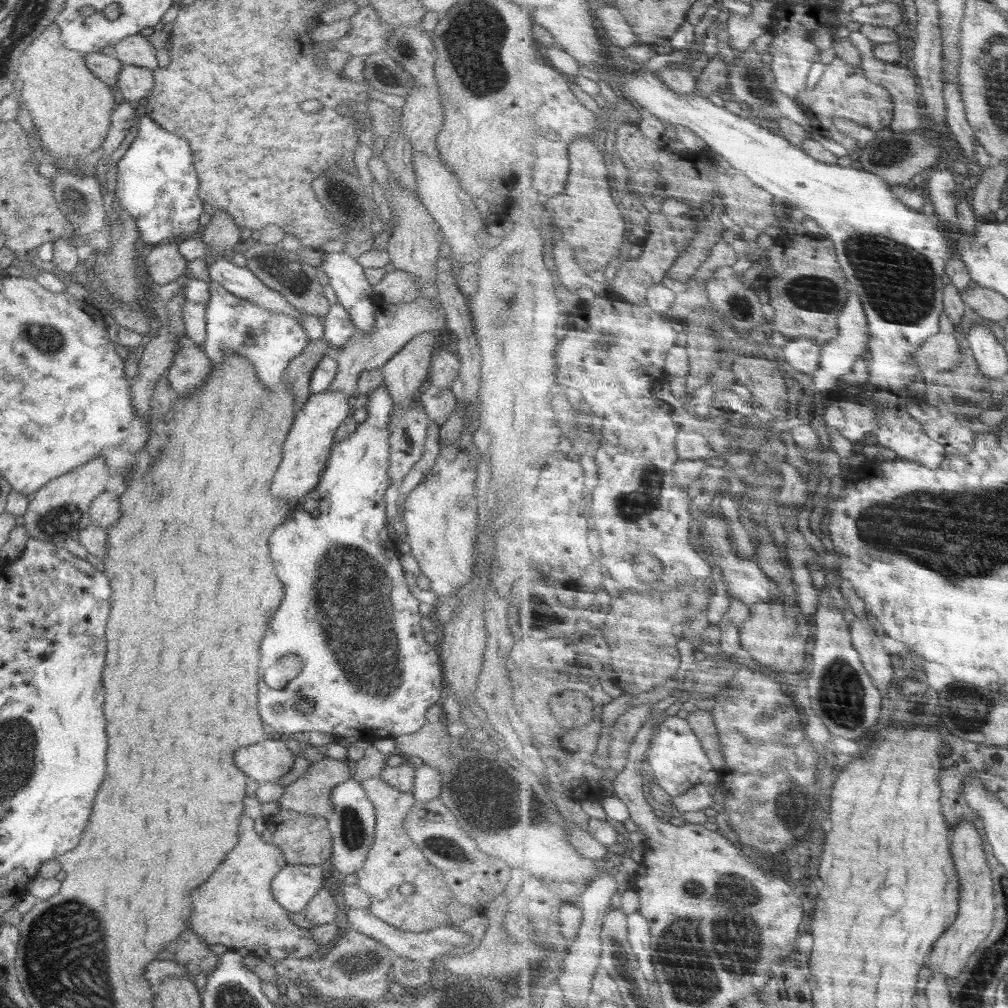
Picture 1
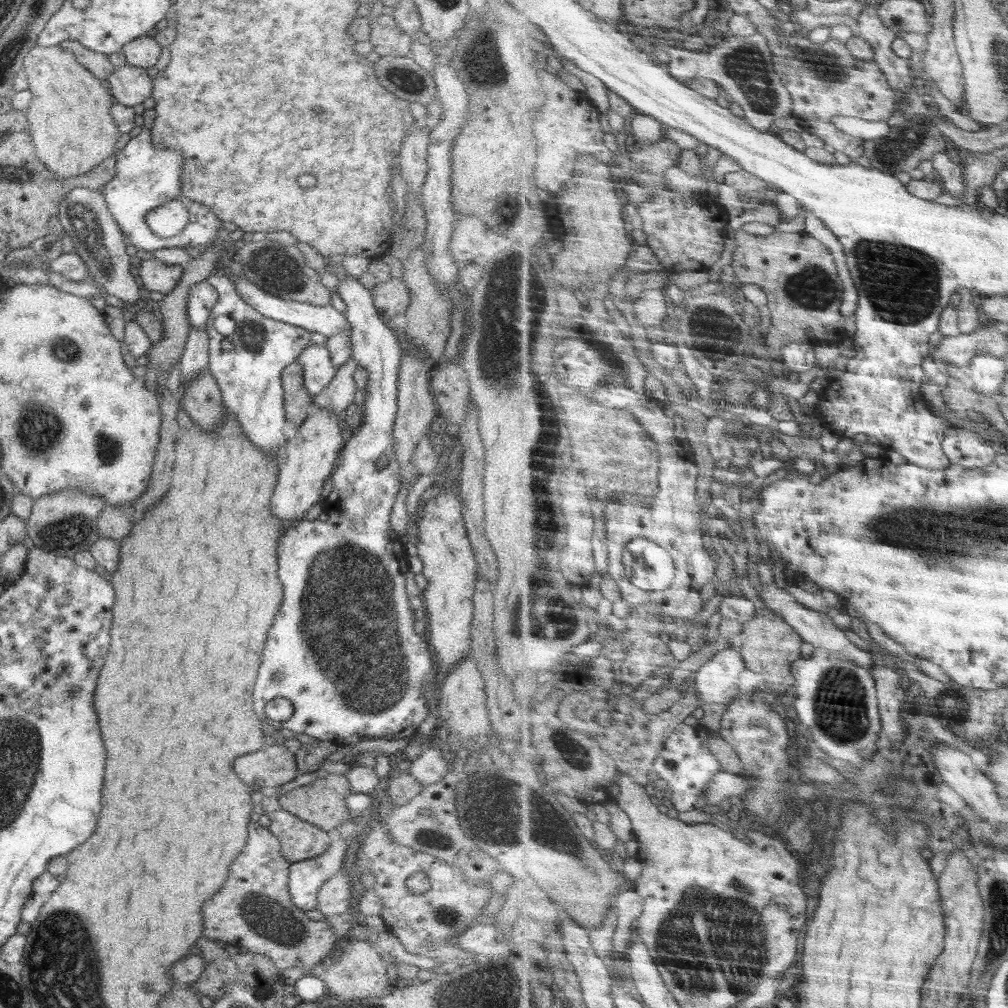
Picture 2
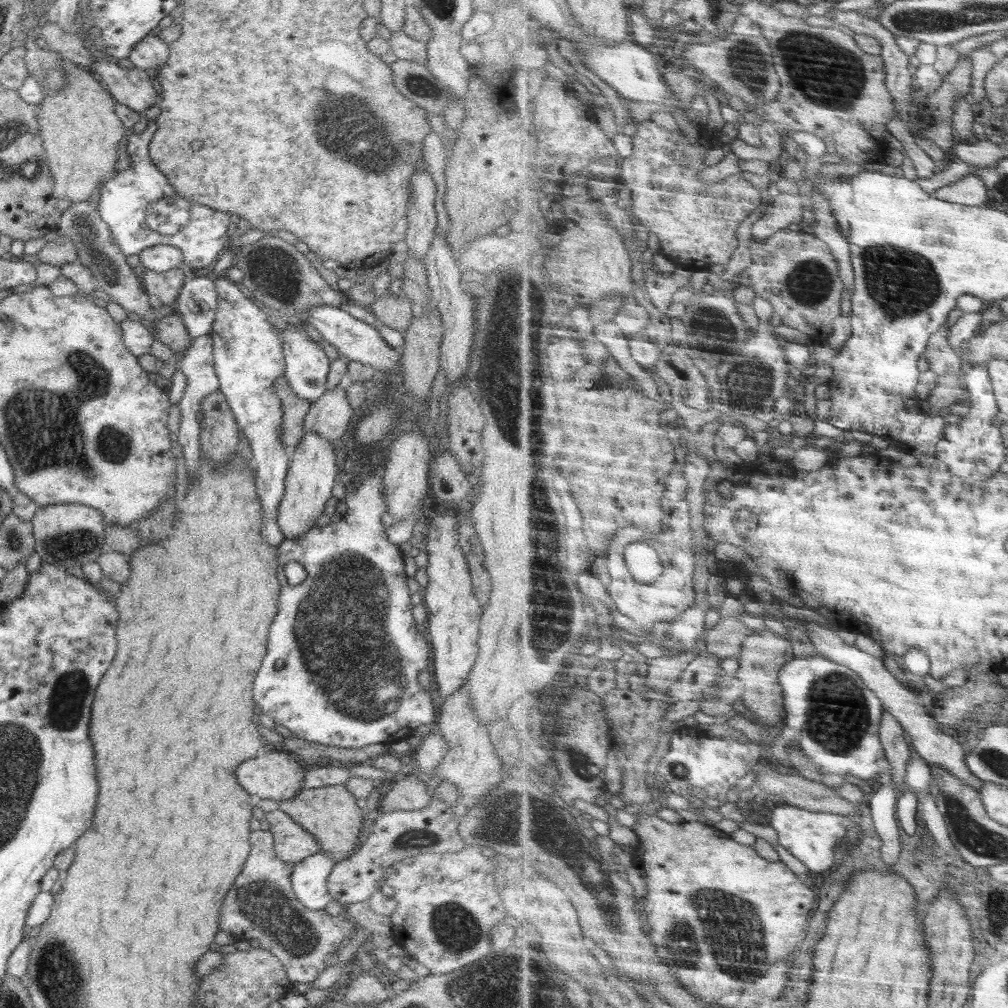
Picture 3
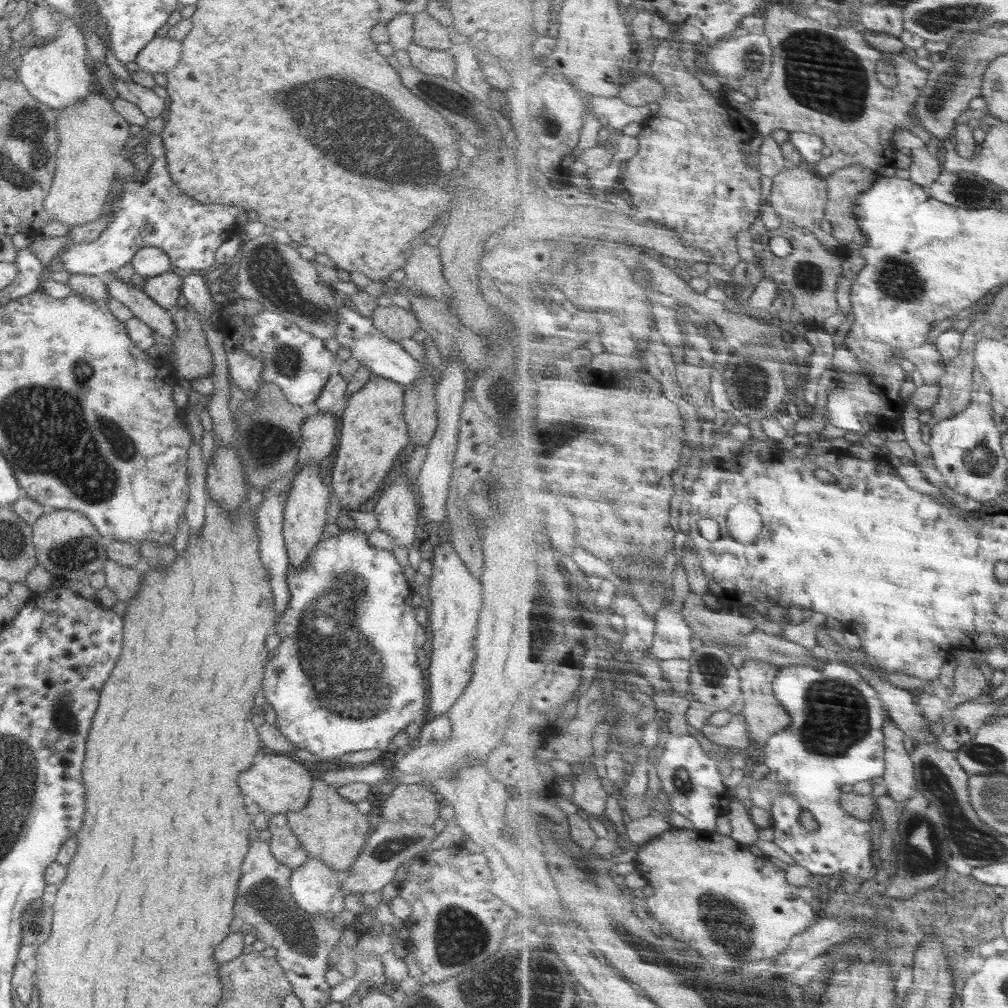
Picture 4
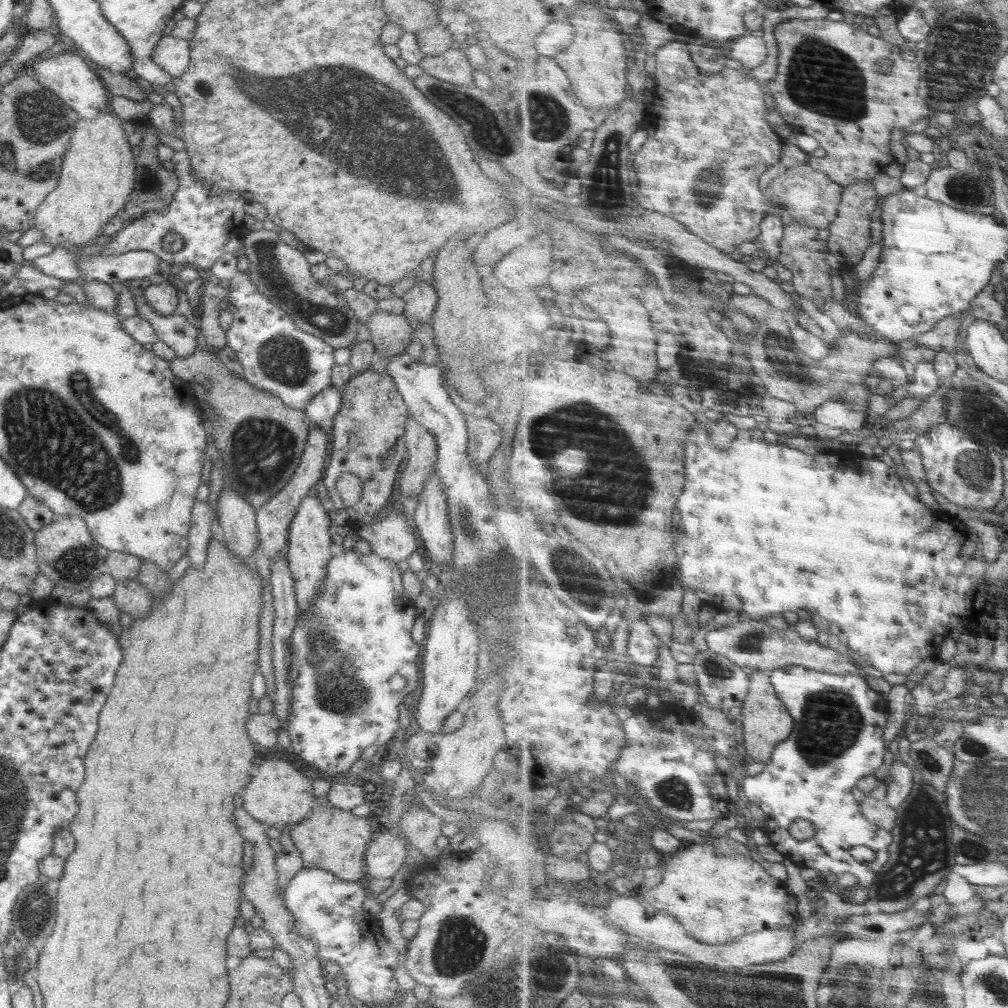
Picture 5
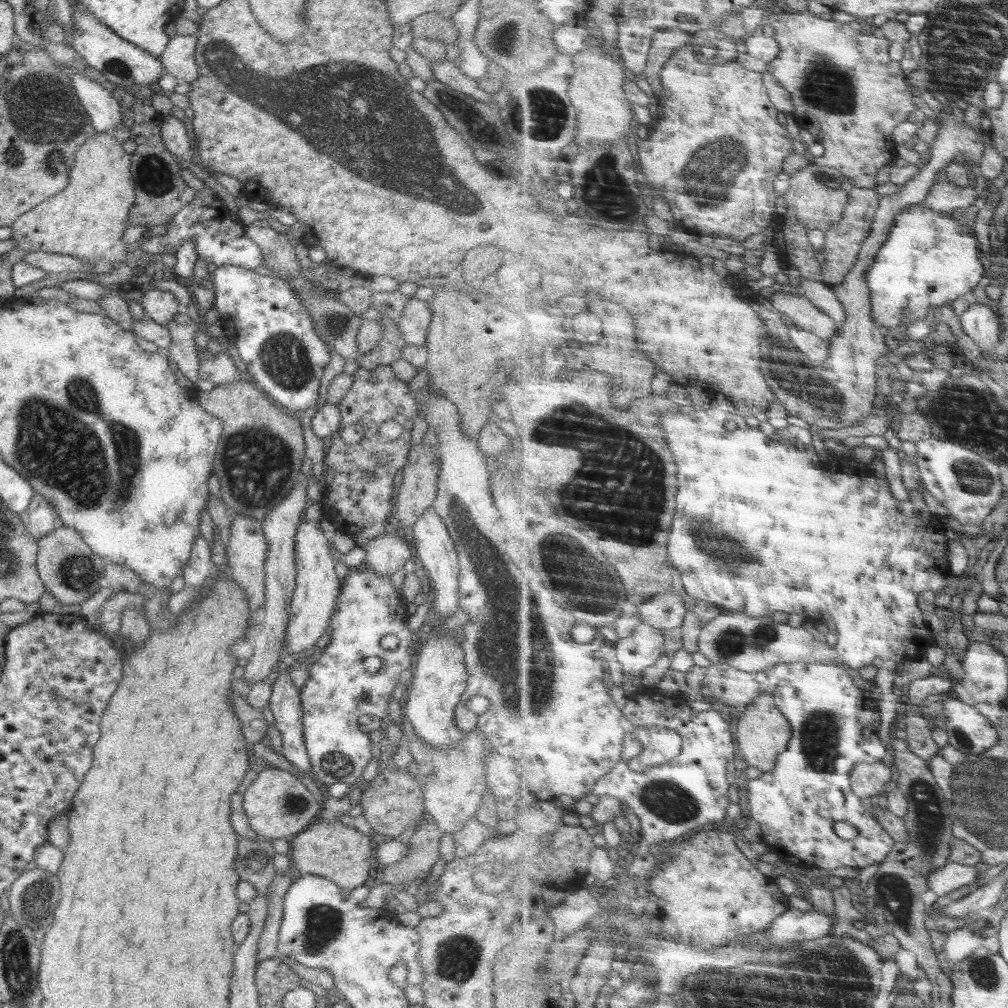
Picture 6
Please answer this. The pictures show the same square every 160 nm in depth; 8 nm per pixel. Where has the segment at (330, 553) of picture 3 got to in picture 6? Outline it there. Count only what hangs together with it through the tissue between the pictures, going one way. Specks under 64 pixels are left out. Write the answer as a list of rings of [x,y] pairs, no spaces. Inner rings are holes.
[[[362,564],[356,569],[351,569],[341,584],[338,604],[330,628],[332,638],[324,647],[324,654],[316,660],[317,664],[310,664],[310,678],[306,681],[305,688],[301,688],[299,694],[301,709],[303,710],[303,734],[304,744],[312,765],[312,771],[317,782],[324,787],[334,784],[334,782],[346,782],[354,786],[355,782],[362,776],[364,768],[372,759],[372,742],[369,734],[359,730],[358,718],[363,714],[368,714],[375,718],[377,723],[386,718],[388,714],[388,701],[391,698],[394,686],[398,684],[400,673],[404,670],[412,669],[412,660],[415,660],[414,652],[417,652],[418,641],[414,632],[407,624],[409,612],[404,600],[398,598],[394,585],[390,578],[379,577],[376,571],[368,564]],[[384,636],[396,636],[399,640],[395,650],[385,650],[380,647],[380,641]],[[380,657],[386,664],[382,672],[369,674],[362,665],[365,658]]]

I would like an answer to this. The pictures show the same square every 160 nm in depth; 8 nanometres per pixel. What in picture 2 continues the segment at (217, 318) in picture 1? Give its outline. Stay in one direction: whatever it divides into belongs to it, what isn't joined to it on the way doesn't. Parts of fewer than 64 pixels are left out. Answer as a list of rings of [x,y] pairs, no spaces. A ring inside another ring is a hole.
[[[217,272],[210,275],[207,281],[218,291],[218,300],[212,307],[206,325],[209,334],[207,370],[220,387],[225,407],[234,414],[244,434],[265,453],[272,453],[277,461],[282,460],[284,444],[288,439],[282,431],[287,418],[281,372],[294,363],[297,356],[311,344],[311,332],[272,320],[250,307],[235,290],[235,284],[228,273]],[[222,314],[236,322],[235,331],[228,337],[214,328],[214,320]]]

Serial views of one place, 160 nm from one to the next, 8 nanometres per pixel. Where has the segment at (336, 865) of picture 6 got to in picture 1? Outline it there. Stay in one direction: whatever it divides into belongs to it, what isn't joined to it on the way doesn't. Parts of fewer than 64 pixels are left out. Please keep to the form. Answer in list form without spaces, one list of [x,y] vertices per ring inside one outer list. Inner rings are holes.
[[[323,755],[320,762],[314,762],[307,768],[302,778],[285,785],[278,803],[282,809],[327,819],[334,810],[331,790],[352,778],[352,770],[353,767],[343,760]]]

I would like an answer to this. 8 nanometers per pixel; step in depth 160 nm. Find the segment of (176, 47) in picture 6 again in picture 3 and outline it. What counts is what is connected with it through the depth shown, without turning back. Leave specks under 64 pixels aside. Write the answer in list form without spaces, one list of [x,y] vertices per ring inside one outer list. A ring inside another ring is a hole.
[[[146,35],[140,42],[133,46],[128,55],[128,60],[136,68],[148,70],[162,66],[169,55],[169,44],[159,36]]]

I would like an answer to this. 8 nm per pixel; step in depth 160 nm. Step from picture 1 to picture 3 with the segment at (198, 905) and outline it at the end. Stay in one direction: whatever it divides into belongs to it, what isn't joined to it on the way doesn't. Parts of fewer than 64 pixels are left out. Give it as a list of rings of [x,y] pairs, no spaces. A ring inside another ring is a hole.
[[[252,831],[249,840],[250,856],[222,904],[220,930],[230,932],[238,941],[258,940],[259,947],[278,958],[289,980],[304,992],[327,968],[328,958],[339,951],[342,940],[357,925],[344,914],[331,916],[324,910],[313,911],[298,900],[291,885],[293,864],[277,856],[270,831]]]

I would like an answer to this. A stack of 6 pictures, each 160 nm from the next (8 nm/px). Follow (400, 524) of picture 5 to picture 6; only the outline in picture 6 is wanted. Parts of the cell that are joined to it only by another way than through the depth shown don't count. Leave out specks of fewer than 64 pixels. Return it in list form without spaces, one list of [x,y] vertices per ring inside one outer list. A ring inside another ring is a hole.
[[[383,533],[374,537],[365,547],[365,564],[372,567],[379,577],[388,577],[414,557],[414,549],[402,535]]]

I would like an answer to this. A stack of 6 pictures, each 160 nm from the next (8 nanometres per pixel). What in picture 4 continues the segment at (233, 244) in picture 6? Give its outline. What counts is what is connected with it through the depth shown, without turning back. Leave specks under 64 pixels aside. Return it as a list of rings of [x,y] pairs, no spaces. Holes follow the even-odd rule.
[[[146,134],[146,153],[154,157],[147,174],[140,182],[136,178],[120,184],[119,196],[110,208],[113,219],[96,240],[70,245],[58,254],[68,274],[116,273],[130,263],[138,250],[155,247],[166,252],[173,269],[182,274],[206,273],[215,267],[217,249],[237,233],[237,214],[240,208],[230,204],[202,204],[184,195],[170,177],[166,162],[166,147],[158,135]]]

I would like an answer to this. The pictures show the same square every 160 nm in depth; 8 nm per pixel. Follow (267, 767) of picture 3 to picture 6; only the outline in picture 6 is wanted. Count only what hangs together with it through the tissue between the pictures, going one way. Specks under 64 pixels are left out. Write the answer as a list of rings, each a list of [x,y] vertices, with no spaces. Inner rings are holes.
[[[272,767],[257,774],[256,779],[243,794],[243,809],[251,829],[268,840],[289,839],[301,833],[319,817],[322,797],[312,793],[296,775]]]

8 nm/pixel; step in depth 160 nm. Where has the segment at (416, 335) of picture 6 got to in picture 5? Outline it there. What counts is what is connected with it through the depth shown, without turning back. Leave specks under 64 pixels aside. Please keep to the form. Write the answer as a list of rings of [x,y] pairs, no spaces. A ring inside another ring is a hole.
[[[417,279],[413,290],[406,291],[401,298],[405,302],[405,310],[402,312],[408,322],[415,327],[420,324],[432,324],[434,311],[438,302],[438,295],[433,287],[433,283]]]

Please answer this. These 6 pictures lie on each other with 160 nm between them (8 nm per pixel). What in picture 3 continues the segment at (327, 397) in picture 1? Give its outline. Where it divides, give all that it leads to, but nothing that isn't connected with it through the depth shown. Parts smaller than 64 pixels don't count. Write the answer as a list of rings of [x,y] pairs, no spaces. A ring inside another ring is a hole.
[[[317,432],[304,433],[302,440],[289,450],[289,455],[284,494],[275,519],[285,538],[293,539],[316,526],[316,518],[324,512],[326,502],[332,496],[332,487],[336,484],[340,463],[333,451],[333,443]]]

